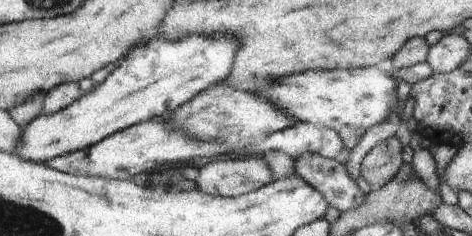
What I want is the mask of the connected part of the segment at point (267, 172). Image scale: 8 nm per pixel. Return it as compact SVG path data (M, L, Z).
M263 155L211 161L195 179L197 190L225 198L241 197L274 181L273 167Z

